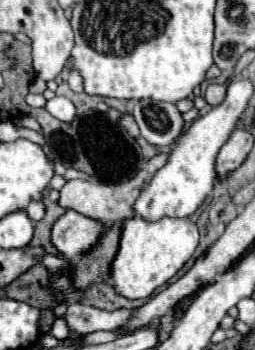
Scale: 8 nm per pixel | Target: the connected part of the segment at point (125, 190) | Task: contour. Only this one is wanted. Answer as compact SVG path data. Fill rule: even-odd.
M160 153L156 157L152 157L150 161L146 161L146 165L128 181L124 183L112 183L102 180L84 180L72 179L66 181L66 185L60 189L60 199L58 205L64 209L74 209L80 215L86 215L90 219L102 221L106 225L116 223L116 221L124 221L128 217L132 217L132 203L136 201L136 197L140 195L140 191L146 187L148 179L152 179L152 175L166 163L168 155Z

